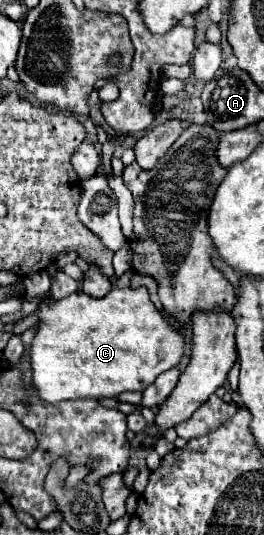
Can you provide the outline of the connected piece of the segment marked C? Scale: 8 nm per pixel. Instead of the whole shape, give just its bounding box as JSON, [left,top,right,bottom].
[32,287,186,403]

